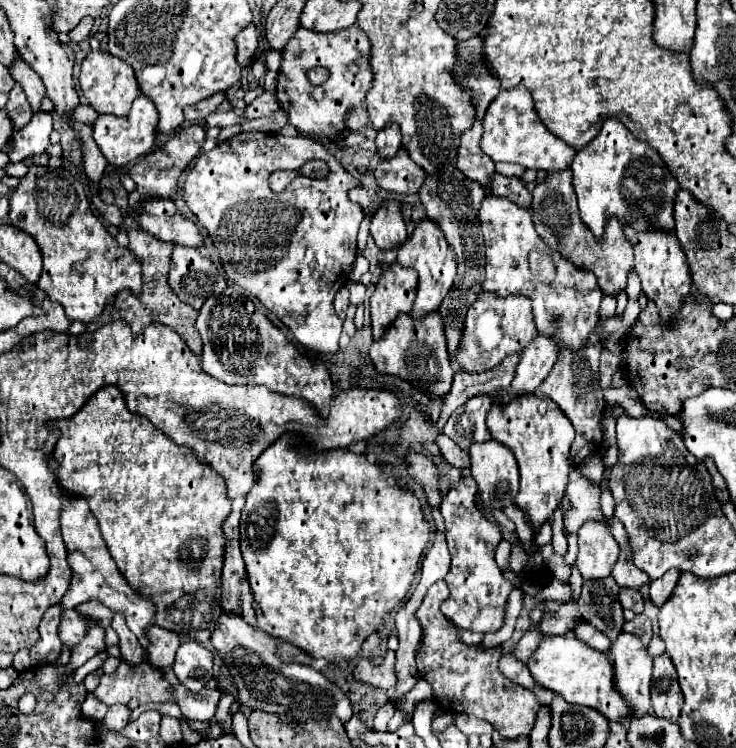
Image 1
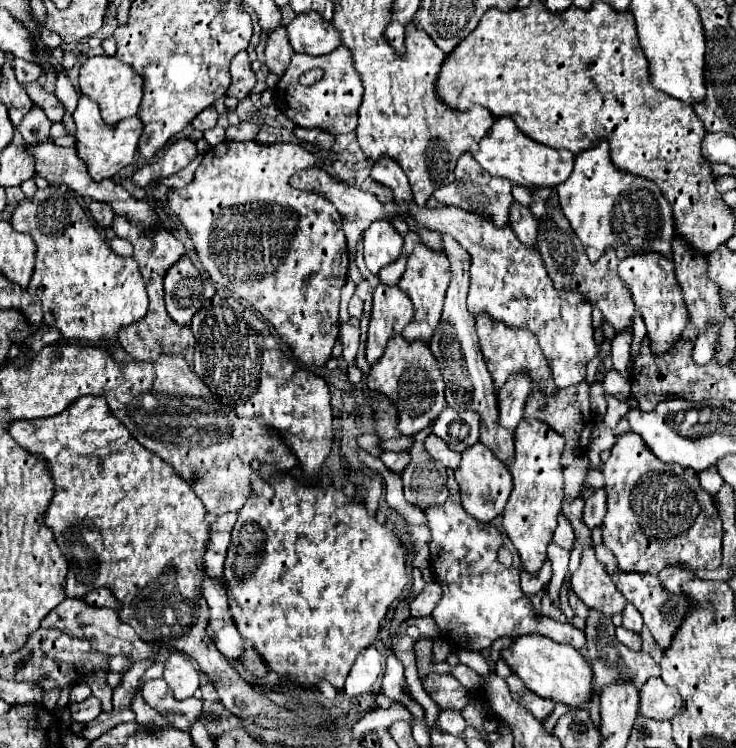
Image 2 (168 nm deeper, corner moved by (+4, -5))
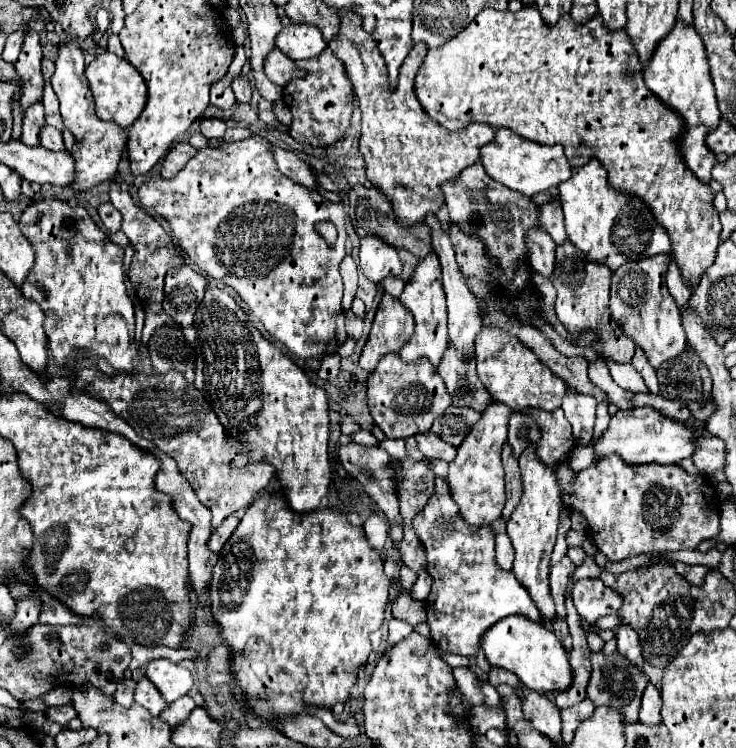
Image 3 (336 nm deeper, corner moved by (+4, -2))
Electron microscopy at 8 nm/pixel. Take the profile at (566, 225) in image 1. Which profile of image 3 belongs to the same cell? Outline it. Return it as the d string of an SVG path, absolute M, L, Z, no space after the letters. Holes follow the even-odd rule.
M567 238L555 250L555 268L551 274L551 282L557 290L557 300L555 300L557 320L565 324L571 332L579 332L589 326L601 330L597 342L603 344L603 352L607 352L607 356L611 356L615 362L629 364L635 352L635 342L623 332L623 328L611 316L611 310L609 310L611 270L605 264L587 260L583 252L579 252L579 248Z

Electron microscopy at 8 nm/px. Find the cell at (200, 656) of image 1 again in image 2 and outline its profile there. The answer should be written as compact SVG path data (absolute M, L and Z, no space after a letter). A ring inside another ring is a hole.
M173 651L169 659L165 661L163 679L171 687L177 701L183 701L191 697L199 689L199 673L191 659L187 659L183 653Z

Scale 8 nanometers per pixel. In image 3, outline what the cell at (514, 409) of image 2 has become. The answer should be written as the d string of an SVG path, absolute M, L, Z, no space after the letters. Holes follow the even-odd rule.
M493 402L483 412L481 420L479 420L479 424L475 424L473 432L457 448L459 450L457 458L449 464L447 484L449 484L451 496L457 502L461 516L473 526L491 524L503 512L507 494L505 494L505 480L503 480L501 448L507 440L507 426L509 426L511 412L513 410L507 404Z

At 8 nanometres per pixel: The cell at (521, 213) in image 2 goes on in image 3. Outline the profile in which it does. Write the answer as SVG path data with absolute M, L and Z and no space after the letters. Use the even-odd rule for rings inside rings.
M543 228L527 230L527 260L545 278L551 276L551 264L555 264L555 242Z

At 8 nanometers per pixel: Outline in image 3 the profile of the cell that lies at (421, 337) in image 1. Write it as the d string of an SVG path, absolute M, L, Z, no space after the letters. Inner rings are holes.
M387 354L369 374L367 404L375 424L385 432L387 438L409 438L431 430L433 420L451 406L451 396L435 366L427 358L407 364L399 358L399 354Z

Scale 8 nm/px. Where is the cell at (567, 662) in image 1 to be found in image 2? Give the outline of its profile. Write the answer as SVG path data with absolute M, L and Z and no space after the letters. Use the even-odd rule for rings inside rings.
M519 635L507 649L501 649L501 659L511 667L511 671L523 679L525 687L539 697L553 699L555 703L565 703L571 707L585 707L591 701L593 671L581 651L555 643L543 635Z

